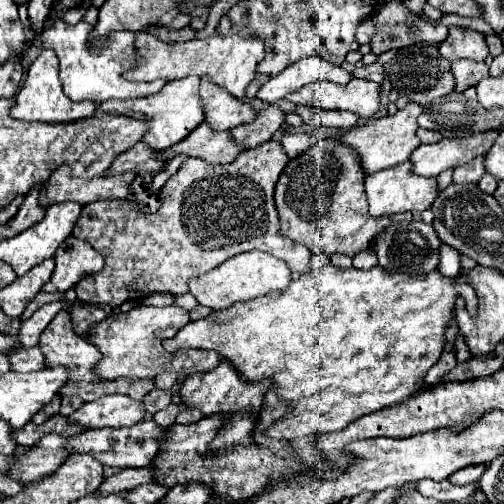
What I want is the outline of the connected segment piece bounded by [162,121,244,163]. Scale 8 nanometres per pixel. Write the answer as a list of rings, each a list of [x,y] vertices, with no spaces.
[[[204,121],[186,139],[166,149],[162,159],[172,159],[178,153],[186,153],[188,157],[200,157],[210,163],[232,163],[242,151],[244,147],[240,147],[238,141],[232,141],[230,131],[212,131]]]

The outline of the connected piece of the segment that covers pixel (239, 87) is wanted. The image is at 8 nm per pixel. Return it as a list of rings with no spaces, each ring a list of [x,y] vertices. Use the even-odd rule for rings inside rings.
[[[148,31],[136,35],[136,49],[140,55],[138,67],[124,73],[130,81],[152,81],[152,79],[182,79],[188,75],[204,77],[208,75],[216,85],[226,87],[238,99],[244,97],[246,87],[256,75],[258,61],[264,59],[264,41],[262,37],[244,37],[244,35],[214,35],[204,39],[190,39],[184,43],[164,43]]]

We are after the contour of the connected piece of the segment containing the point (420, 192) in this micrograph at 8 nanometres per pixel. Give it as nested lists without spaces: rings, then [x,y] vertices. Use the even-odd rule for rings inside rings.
[[[404,161],[392,169],[384,169],[380,173],[368,175],[364,181],[364,187],[366,187],[368,203],[370,203],[368,213],[372,217],[404,213],[404,211],[426,211],[426,209],[430,209],[430,205],[434,203],[434,199],[440,193],[438,179],[436,177],[416,177],[416,173],[412,173],[412,165],[408,165],[408,161]]]

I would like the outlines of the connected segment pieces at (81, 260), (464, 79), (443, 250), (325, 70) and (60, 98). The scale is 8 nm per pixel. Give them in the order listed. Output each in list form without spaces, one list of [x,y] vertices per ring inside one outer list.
[[[68,237],[58,247],[54,261],[56,261],[56,269],[50,281],[60,293],[72,289],[82,277],[100,273],[100,269],[104,267],[104,257],[86,241],[76,237]]]
[[[454,61],[452,73],[456,79],[456,91],[466,91],[468,87],[476,85],[480,79],[488,77],[488,65],[482,61]]]
[[[446,243],[440,245],[438,271],[446,277],[456,277],[460,273],[460,253],[456,249],[452,249],[450,245],[446,245]]]
[[[312,55],[312,57],[304,57],[296,63],[292,63],[288,69],[284,69],[276,77],[272,77],[258,91],[256,97],[262,101],[274,103],[274,101],[284,99],[288,93],[294,93],[312,81],[334,81],[334,83],[346,85],[350,79],[352,79],[352,75],[346,73],[342,67],[332,65],[330,61],[326,61],[318,55]]]
[[[42,49],[42,53],[36,57],[36,61],[28,69],[28,77],[24,81],[24,87],[16,95],[16,105],[10,109],[10,115],[22,121],[68,123],[68,121],[90,117],[94,115],[94,111],[96,111],[94,103],[74,103],[64,95],[62,83],[58,79],[58,57],[56,53],[52,53],[52,49]]]

